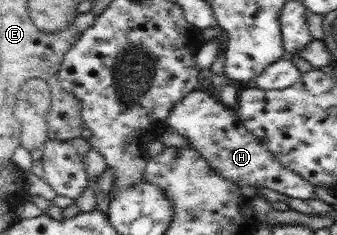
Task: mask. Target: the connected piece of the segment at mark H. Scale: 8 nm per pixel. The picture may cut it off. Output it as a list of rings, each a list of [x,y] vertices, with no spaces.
[[[193,91],[176,103],[169,116],[166,127],[171,127],[189,141],[189,146],[195,148],[201,156],[209,162],[211,168],[217,170],[217,174],[233,180],[243,180],[255,189],[258,185],[275,190],[289,198],[301,200],[315,200],[315,186],[303,179],[301,175],[293,173],[285,165],[278,163],[273,153],[265,149],[261,143],[243,126],[243,123],[235,113],[235,109],[219,103],[203,91]]]

